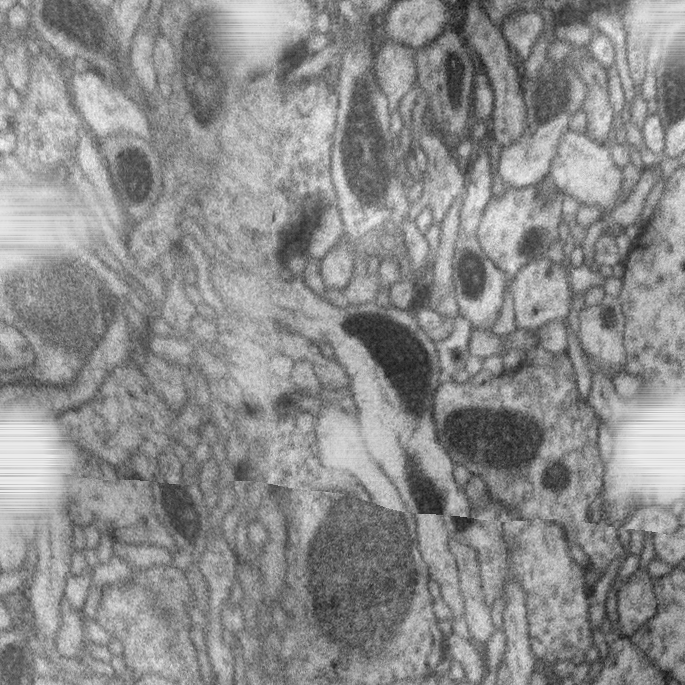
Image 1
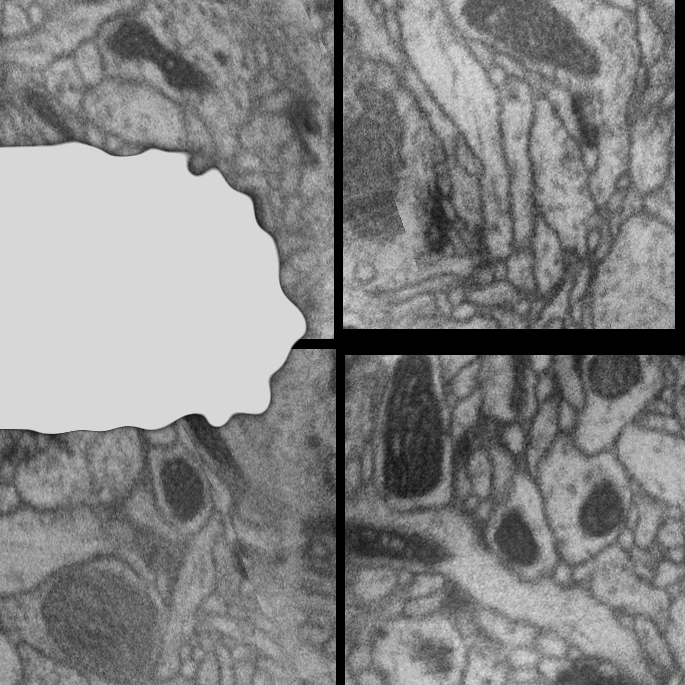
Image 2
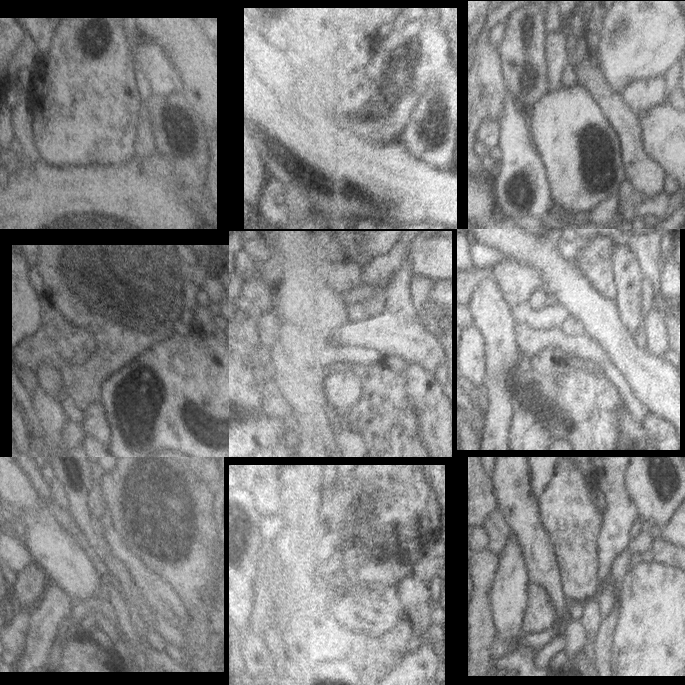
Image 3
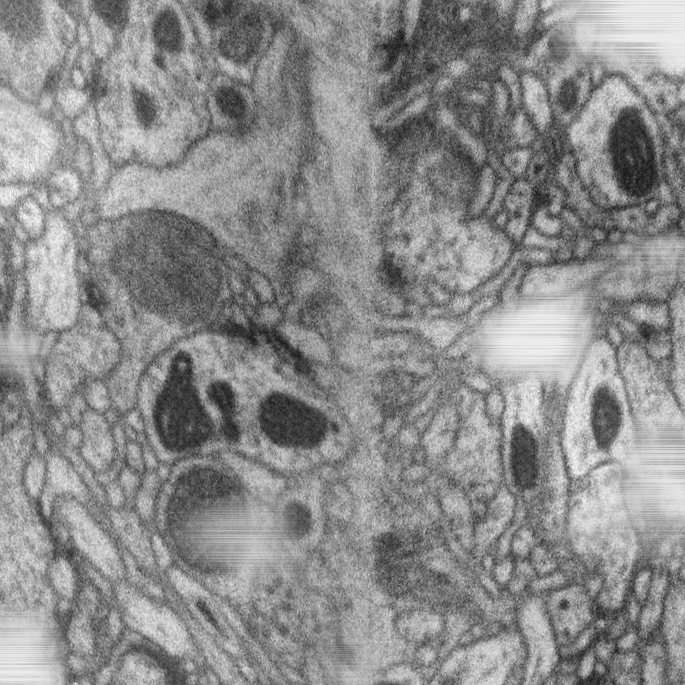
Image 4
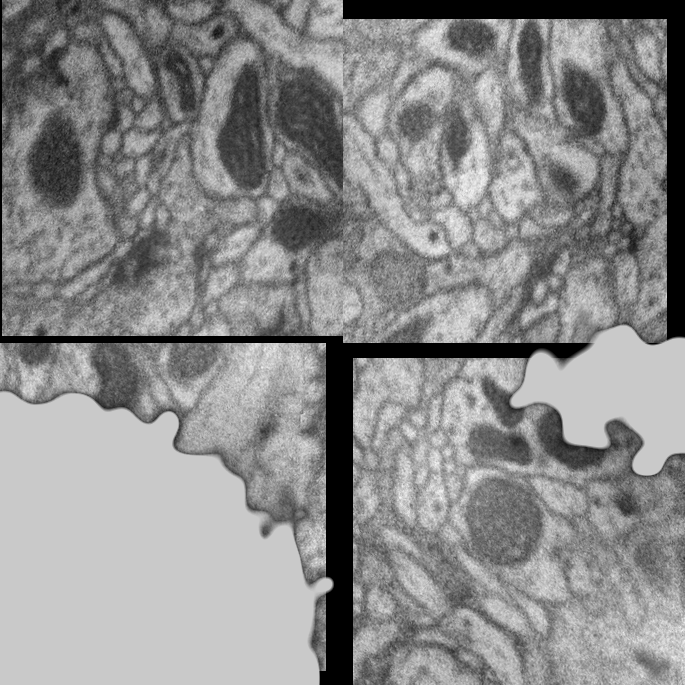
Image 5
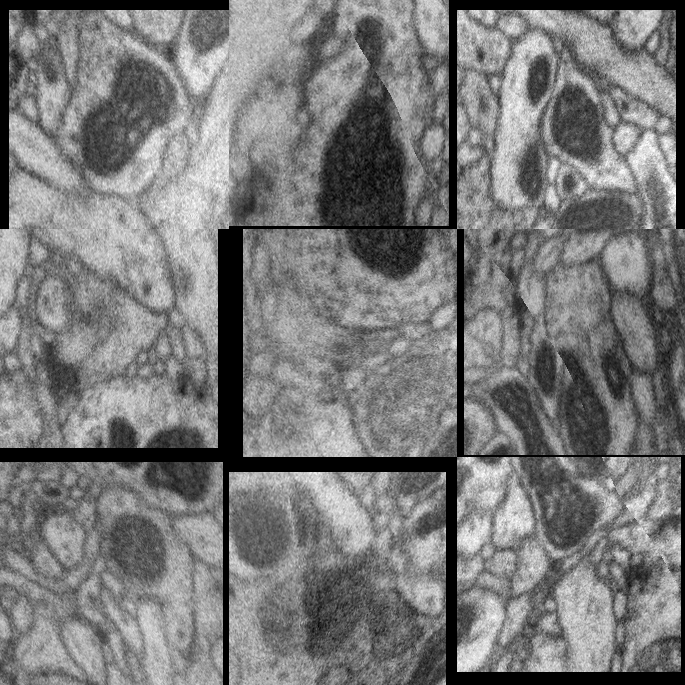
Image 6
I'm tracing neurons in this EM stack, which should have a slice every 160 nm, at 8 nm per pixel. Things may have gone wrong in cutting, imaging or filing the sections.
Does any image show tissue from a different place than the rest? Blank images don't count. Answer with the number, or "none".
none

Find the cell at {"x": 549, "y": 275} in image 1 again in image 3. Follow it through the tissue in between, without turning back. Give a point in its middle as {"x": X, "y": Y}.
{"x": 629, "y": 274}

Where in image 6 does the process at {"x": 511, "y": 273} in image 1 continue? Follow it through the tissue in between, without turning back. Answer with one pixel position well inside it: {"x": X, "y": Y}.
{"x": 520, "y": 166}

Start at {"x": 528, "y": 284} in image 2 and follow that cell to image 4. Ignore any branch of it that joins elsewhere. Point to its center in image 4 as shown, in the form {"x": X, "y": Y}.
{"x": 571, "y": 608}

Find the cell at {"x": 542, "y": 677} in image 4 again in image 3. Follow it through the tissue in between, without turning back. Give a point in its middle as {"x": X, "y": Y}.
{"x": 509, "y": 597}

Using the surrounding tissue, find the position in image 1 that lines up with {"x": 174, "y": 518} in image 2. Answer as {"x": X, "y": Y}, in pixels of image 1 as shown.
{"x": 131, "y": 207}

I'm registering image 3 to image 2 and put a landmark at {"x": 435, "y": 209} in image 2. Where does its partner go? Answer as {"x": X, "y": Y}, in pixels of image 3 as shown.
{"x": 432, "y": 578}

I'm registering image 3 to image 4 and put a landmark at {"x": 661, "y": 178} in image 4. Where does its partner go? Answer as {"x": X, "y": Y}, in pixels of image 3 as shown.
{"x": 625, "y": 174}

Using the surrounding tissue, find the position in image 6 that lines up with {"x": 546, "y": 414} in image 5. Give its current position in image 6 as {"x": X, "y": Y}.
{"x": 164, "y": 427}

